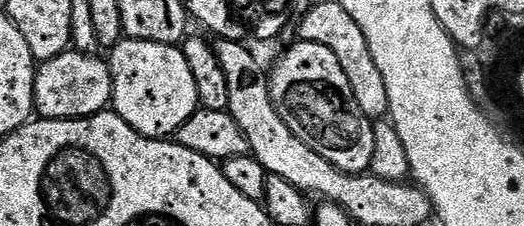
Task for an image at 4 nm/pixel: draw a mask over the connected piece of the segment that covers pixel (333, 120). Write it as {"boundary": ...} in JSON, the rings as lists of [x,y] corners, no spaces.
{"boundary":[[[295,40],[294,46],[269,70],[270,98],[284,123],[300,139],[308,143],[316,155],[324,155],[345,173],[364,173],[372,163],[374,121],[360,111],[356,95],[348,84],[348,75],[340,68],[336,55],[320,43]]]}

